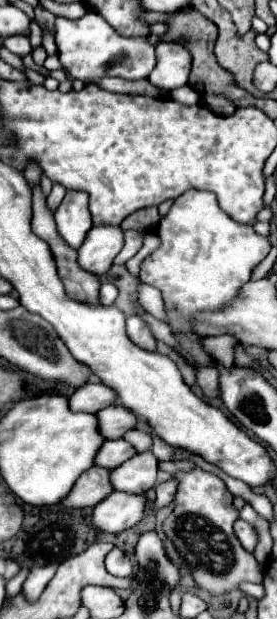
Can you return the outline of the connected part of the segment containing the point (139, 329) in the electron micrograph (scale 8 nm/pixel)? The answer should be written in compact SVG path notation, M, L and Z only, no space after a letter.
M133 315L133 317L127 319L127 335L129 335L129 339L131 339L135 345L139 345L139 347L143 347L143 349L147 349L147 351L155 351L155 349L157 349L157 341L155 341L151 329L149 329L147 323L145 323L143 319L139 319L137 315Z

